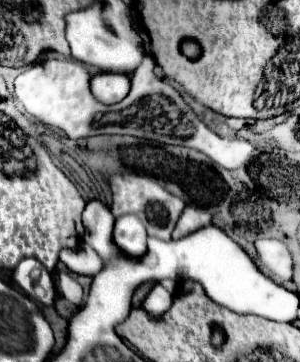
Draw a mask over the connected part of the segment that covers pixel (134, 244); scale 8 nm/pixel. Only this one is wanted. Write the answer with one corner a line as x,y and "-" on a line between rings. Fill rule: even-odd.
122,215
114,225
114,243
130,257
146,253
146,229
136,215

